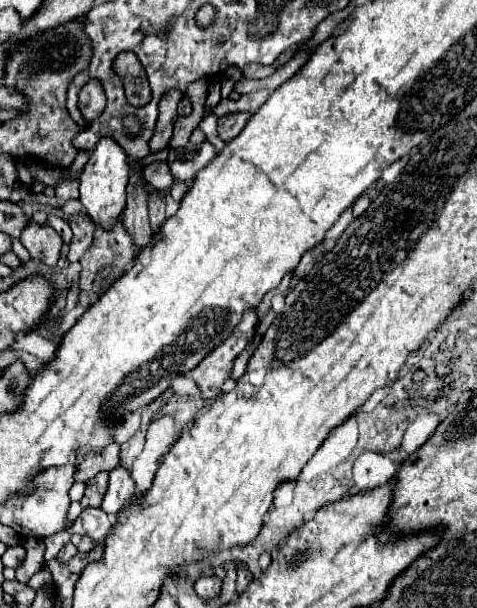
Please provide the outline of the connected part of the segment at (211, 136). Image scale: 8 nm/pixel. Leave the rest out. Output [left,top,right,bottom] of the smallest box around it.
[199,113,226,153]

